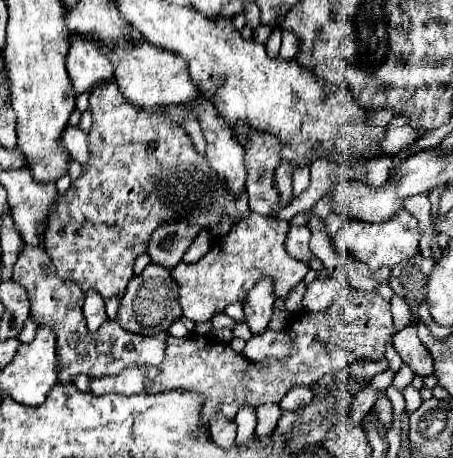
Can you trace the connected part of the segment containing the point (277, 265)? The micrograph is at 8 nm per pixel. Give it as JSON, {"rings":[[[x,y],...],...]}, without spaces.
{"rings":[[[250,213],[248,219],[240,221],[226,237],[222,237],[222,247],[212,247],[196,263],[180,261],[172,269],[172,279],[178,285],[178,303],[182,307],[182,315],[194,323],[208,321],[216,313],[222,313],[226,305],[244,301],[252,285],[262,277],[270,277],[274,281],[274,293],[278,297],[286,297],[308,273],[306,263],[292,259],[286,253],[286,233],[288,221],[276,221]]]}

